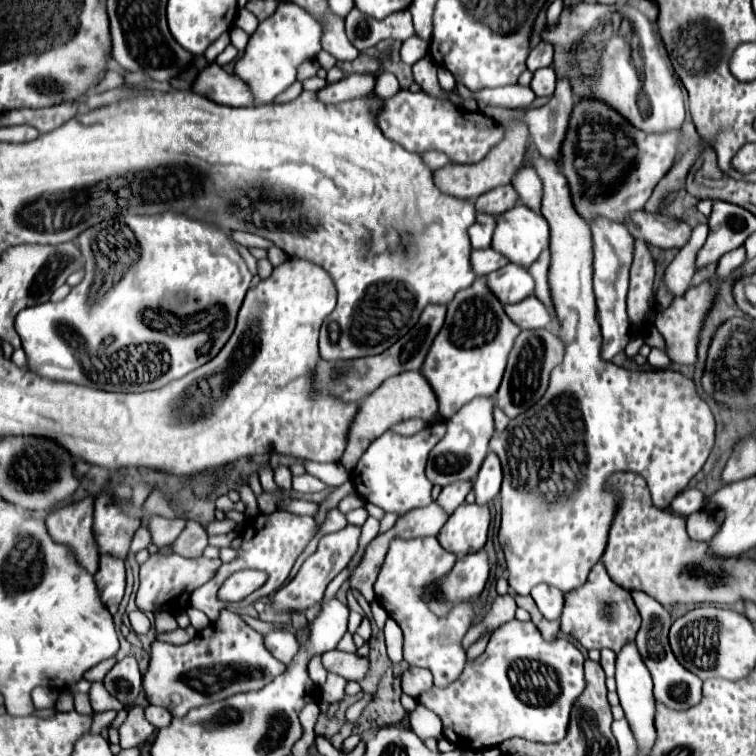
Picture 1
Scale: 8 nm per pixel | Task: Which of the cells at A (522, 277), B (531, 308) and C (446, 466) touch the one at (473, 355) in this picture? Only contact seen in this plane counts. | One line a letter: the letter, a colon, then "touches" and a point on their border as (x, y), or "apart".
A: touches (492, 292)
B: touches (511, 319)
C: touches (469, 402)

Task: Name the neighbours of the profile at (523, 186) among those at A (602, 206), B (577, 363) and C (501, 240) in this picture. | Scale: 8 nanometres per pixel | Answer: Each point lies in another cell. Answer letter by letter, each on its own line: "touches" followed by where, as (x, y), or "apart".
A: apart
B: touches (541, 187)
C: touches (529, 208)

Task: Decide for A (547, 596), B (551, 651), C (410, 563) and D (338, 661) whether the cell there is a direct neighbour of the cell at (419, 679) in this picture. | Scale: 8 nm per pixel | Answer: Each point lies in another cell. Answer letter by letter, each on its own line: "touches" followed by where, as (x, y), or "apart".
A: apart
B: touches (424, 690)
C: touches (424, 668)
D: apart

